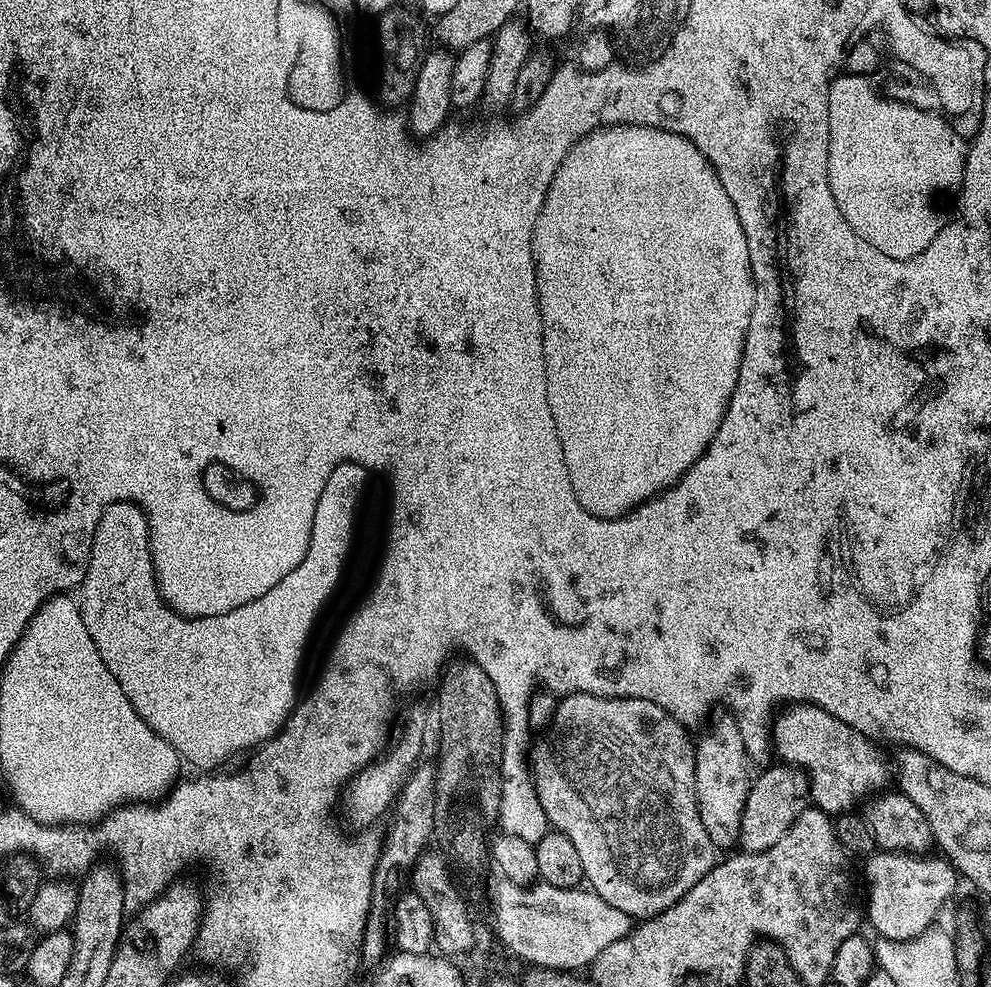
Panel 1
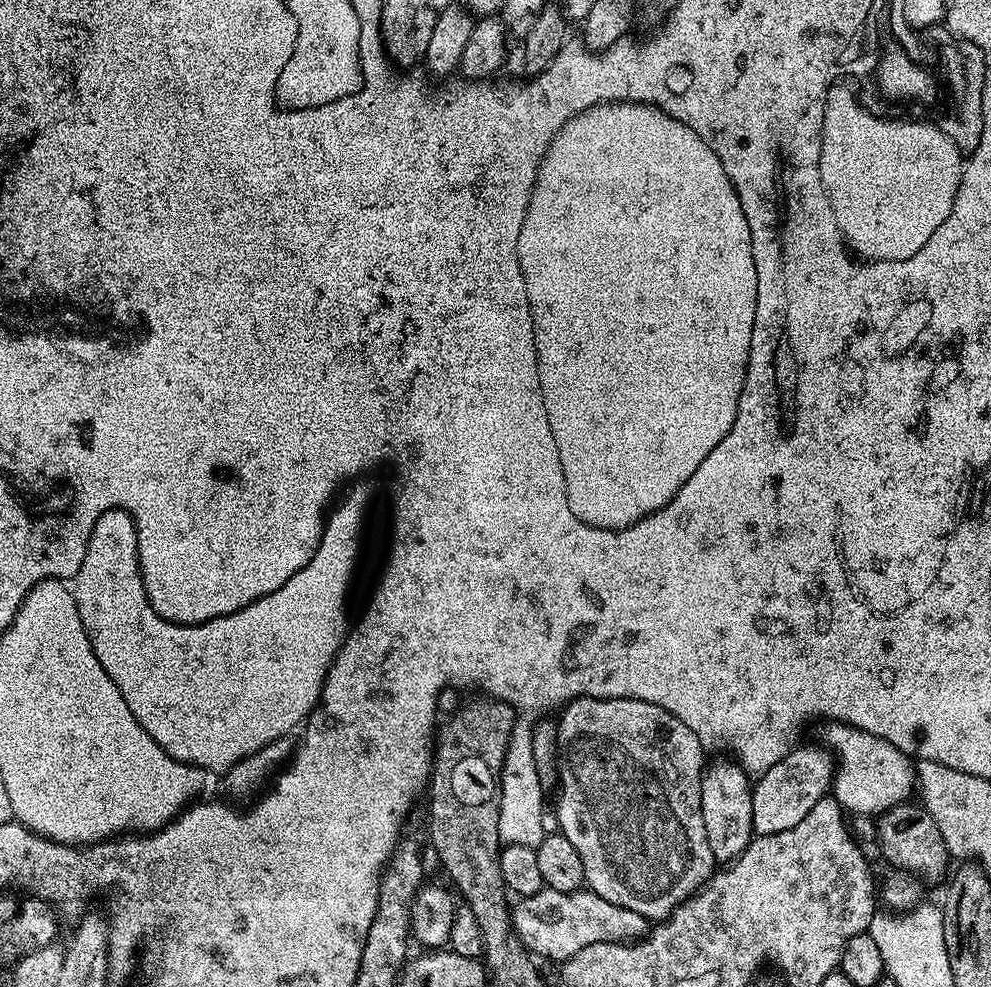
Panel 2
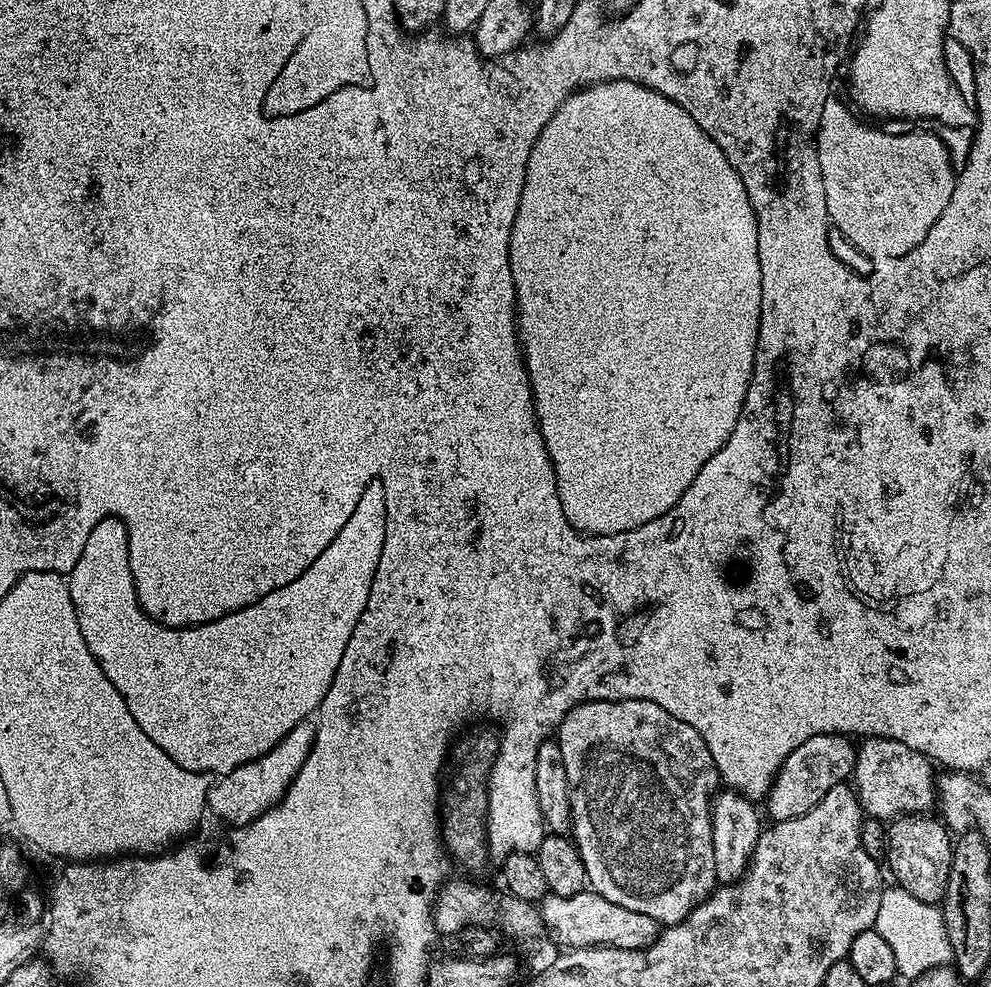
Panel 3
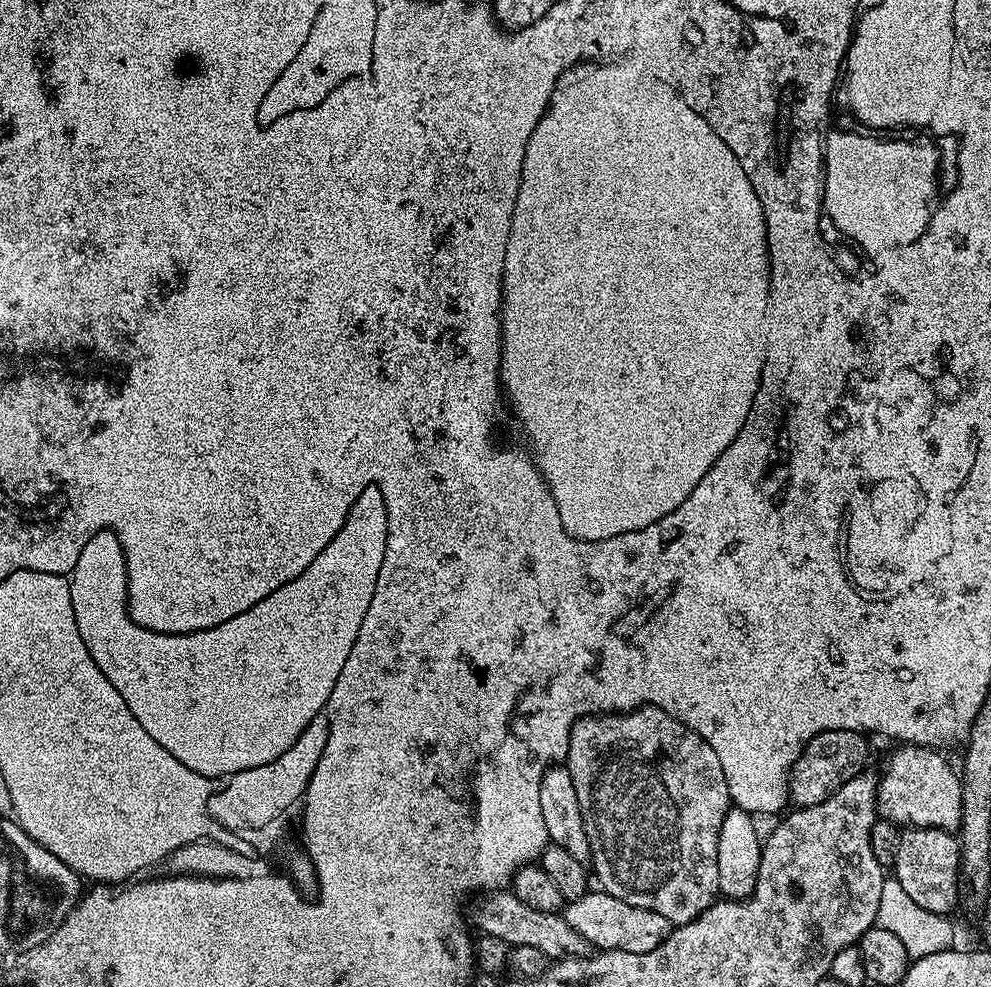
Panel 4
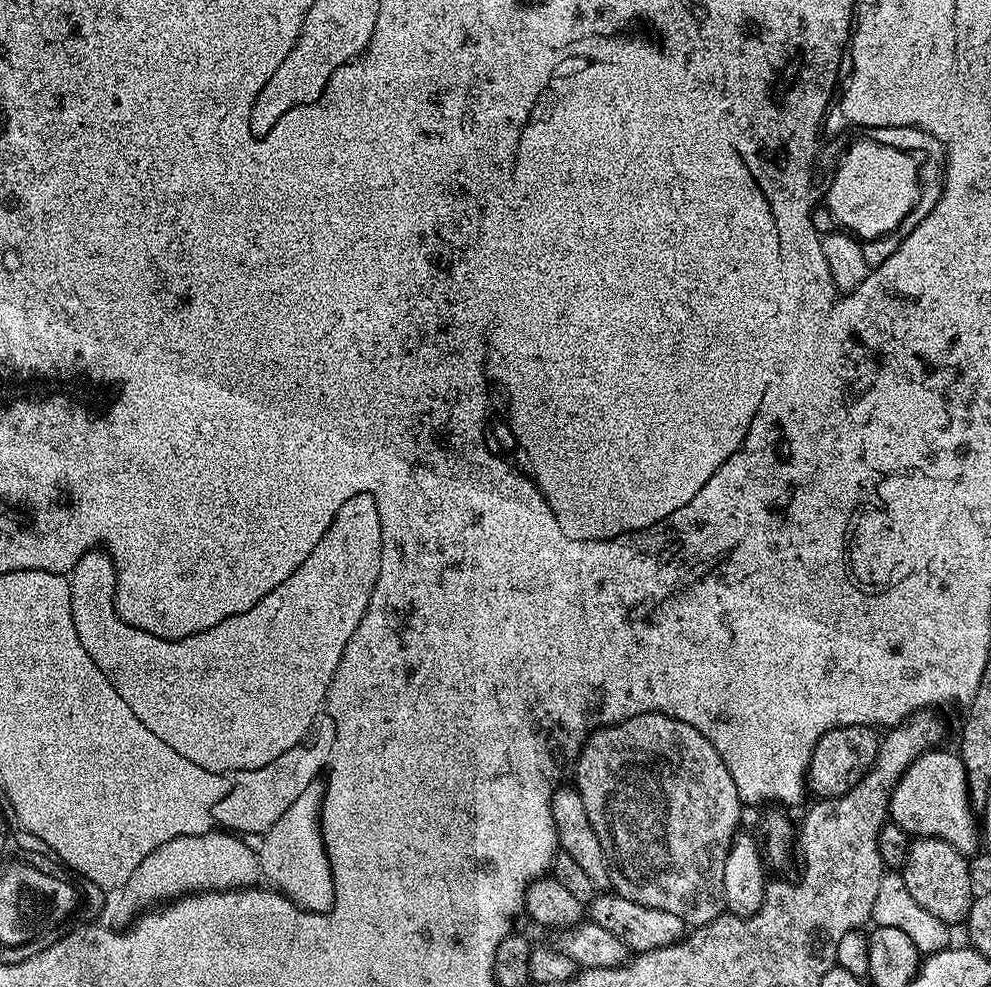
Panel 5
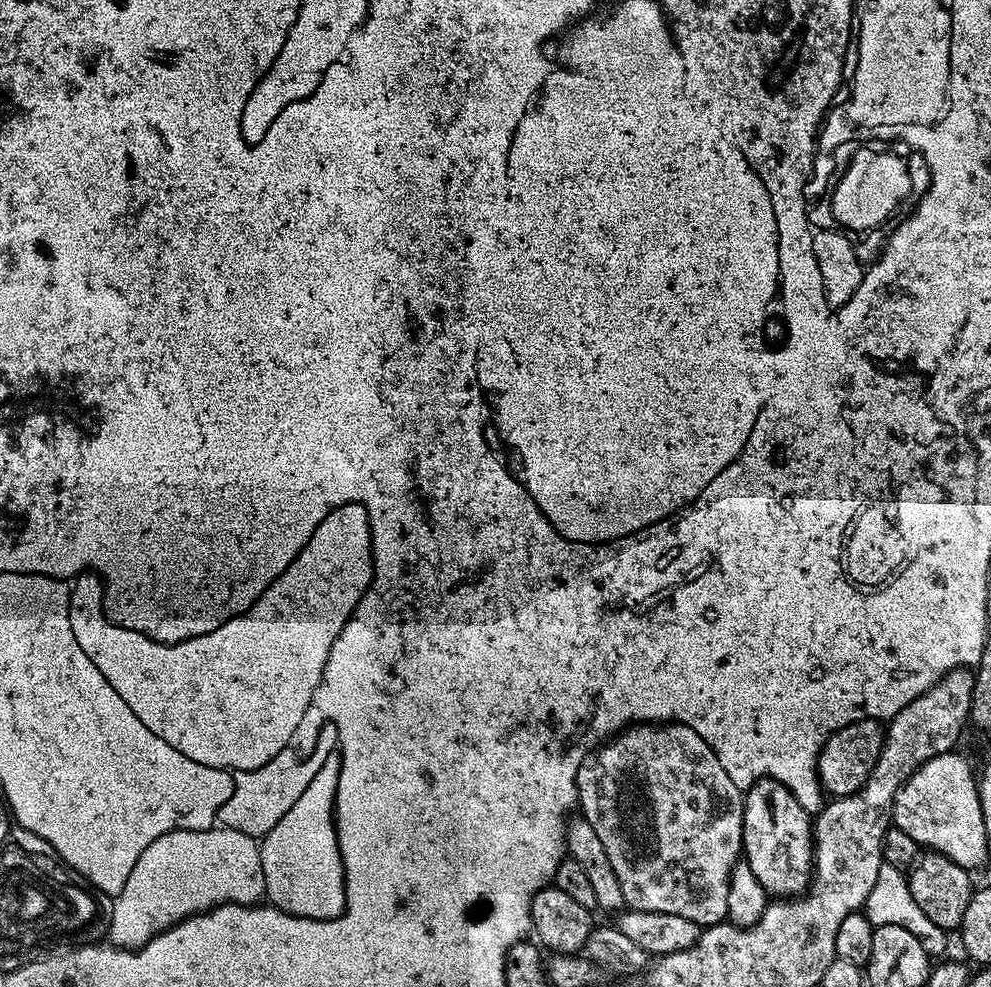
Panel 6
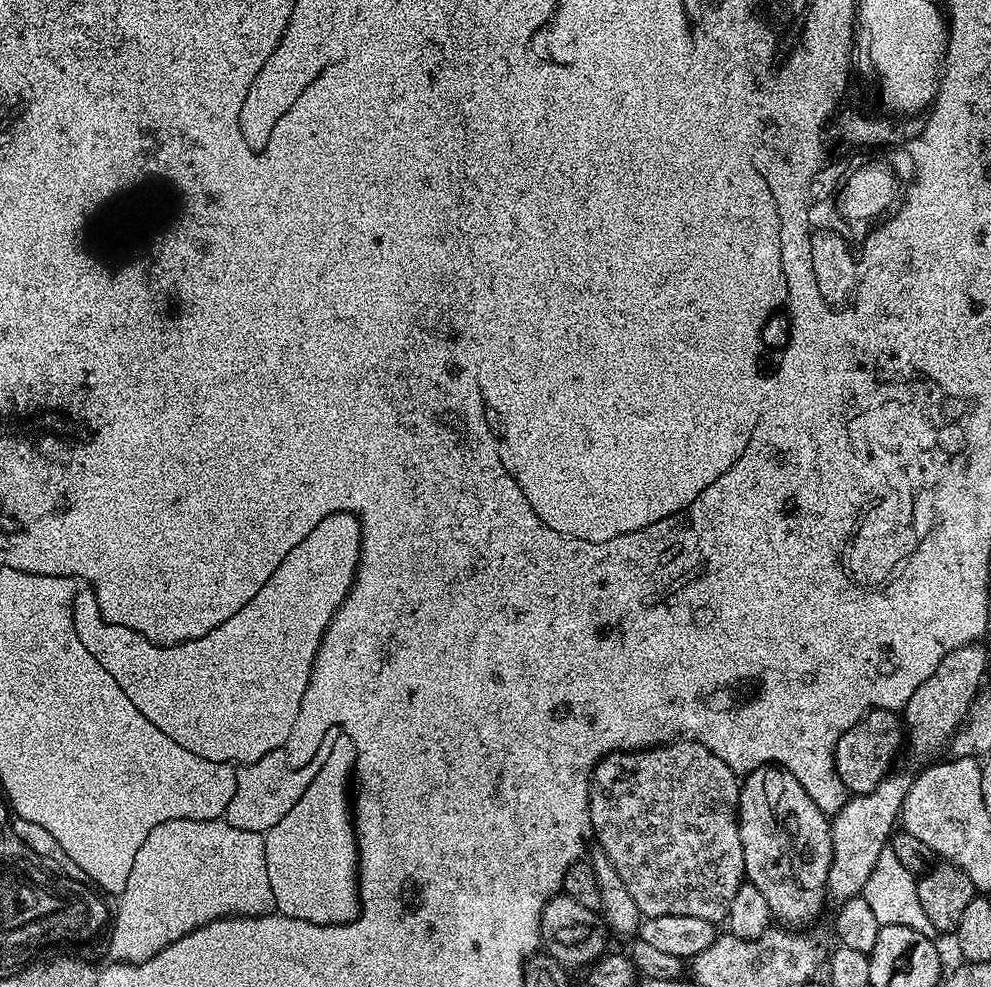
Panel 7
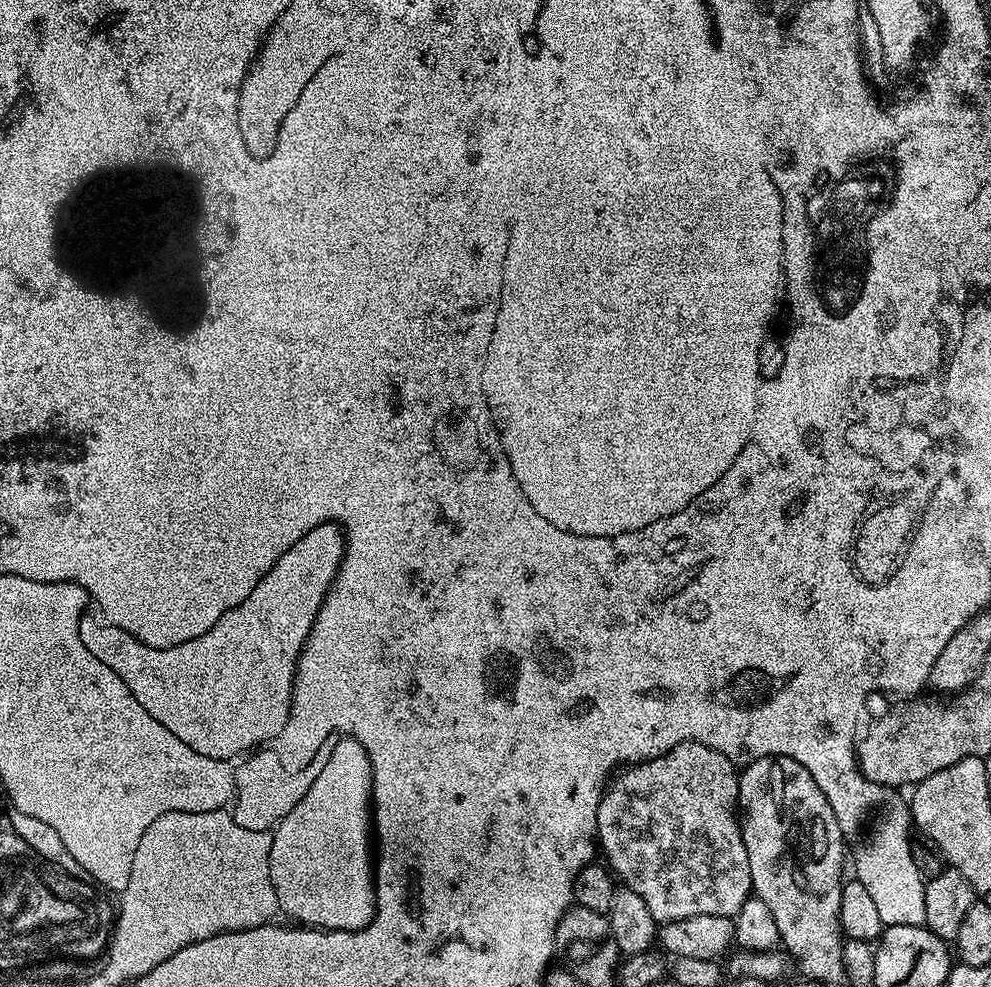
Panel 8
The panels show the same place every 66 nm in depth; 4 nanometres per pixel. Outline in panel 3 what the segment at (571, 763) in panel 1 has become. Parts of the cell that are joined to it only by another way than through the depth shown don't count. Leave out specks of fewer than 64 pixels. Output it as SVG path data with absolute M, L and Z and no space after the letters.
M595 700L574 706L560 723L558 739L562 758L566 762L566 782L570 782L570 810L572 811L571 839L576 842L578 854L582 854L582 866L586 866L591 891L597 892L614 906L626 906L626 910L638 910L638 914L650 914L662 926L682 922L695 908L711 896L718 887L714 870L714 838L712 837L712 797L722 781L714 758L698 730L686 726L682 718L674 718L662 706L652 700Z

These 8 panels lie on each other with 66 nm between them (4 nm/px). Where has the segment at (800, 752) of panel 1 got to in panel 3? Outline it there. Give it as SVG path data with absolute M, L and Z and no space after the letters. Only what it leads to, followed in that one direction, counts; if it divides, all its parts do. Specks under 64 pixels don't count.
M867 737L856 749L856 765L852 770L851 779L854 781L856 797L860 800L861 809L868 818L891 822L897 816L905 814L931 813L938 804L938 772L932 761L918 750L910 750L910 746L894 738Z

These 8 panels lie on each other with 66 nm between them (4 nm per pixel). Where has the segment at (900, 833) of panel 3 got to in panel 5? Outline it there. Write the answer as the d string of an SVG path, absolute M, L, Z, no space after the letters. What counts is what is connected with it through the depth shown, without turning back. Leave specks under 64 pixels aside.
M922 836L913 839L908 846L906 866L902 870L906 890L910 890L914 902L926 910L926 914L934 914L943 924L963 925L968 919L968 911L972 909L974 891L972 892L972 872L968 869L969 857L959 852L950 842L939 840L933 836Z

